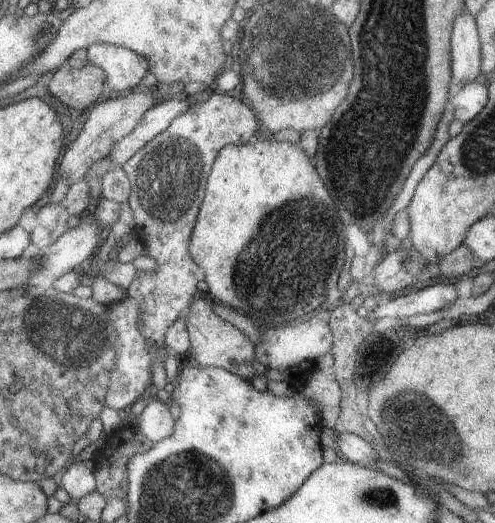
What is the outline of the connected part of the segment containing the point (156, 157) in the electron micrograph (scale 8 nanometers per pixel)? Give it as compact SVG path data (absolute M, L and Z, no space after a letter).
M216 92L204 102L194 102L190 106L188 105L186 112L178 114L163 132L146 142L121 167L130 186L126 204L133 213L134 238L138 238L144 246L143 252L155 261L155 269L137 272L125 294L139 302L141 308L139 329L141 334L159 347L163 344L167 327L182 316L197 290L196 284L198 284L201 275L200 269L190 259L187 247L205 194L207 177L216 154L225 145L246 145L259 124L254 112L246 104L237 98L232 98L226 92L222 92L222 94Z

